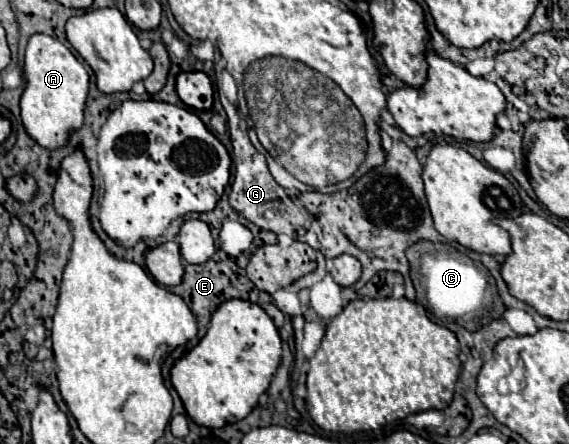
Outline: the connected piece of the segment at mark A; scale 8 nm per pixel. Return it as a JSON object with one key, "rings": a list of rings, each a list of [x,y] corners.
{"rings":[[[33,34],[25,50],[25,90],[21,96],[21,120],[27,134],[43,148],[55,150],[65,144],[71,130],[83,124],[89,74],[73,52],[47,34]]]}

